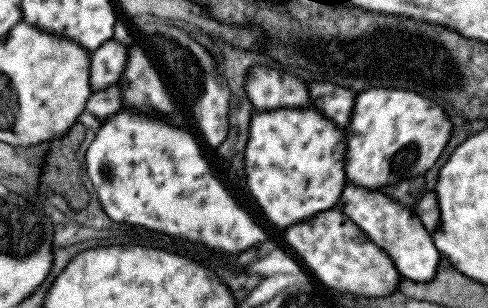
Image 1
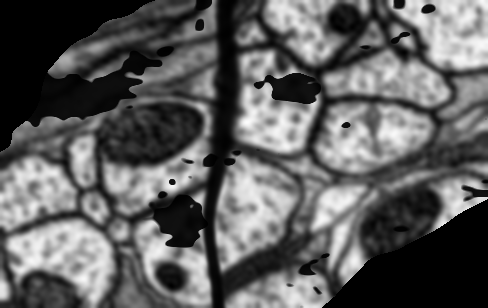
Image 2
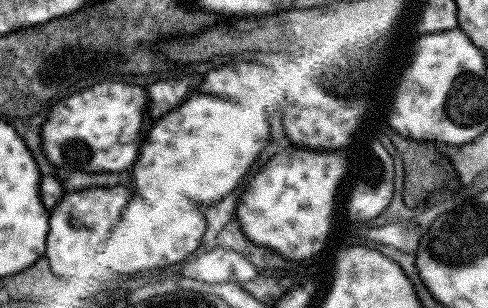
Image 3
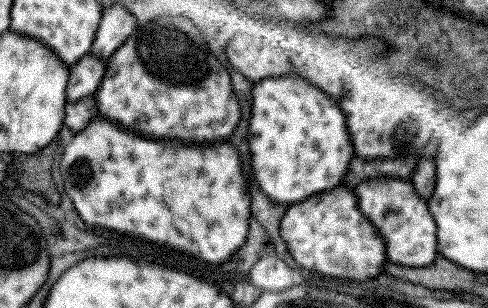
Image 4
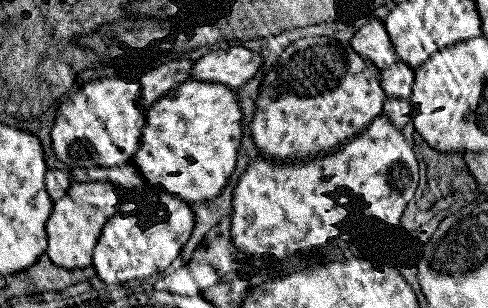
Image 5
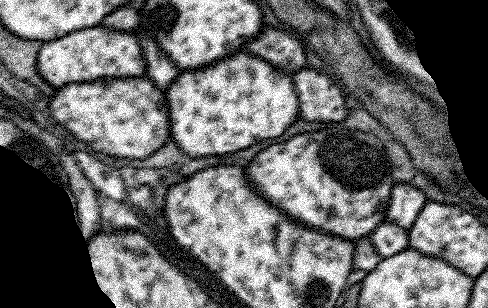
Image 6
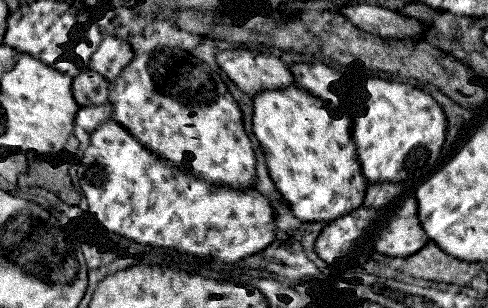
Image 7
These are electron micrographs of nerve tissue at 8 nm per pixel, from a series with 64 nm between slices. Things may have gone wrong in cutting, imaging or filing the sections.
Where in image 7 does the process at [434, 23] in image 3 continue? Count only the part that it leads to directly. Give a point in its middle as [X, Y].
[58, 33]

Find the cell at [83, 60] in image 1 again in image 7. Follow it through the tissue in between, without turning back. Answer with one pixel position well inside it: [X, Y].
[17, 107]

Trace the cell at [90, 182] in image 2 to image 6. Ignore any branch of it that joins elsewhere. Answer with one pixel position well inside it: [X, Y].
[406, 203]

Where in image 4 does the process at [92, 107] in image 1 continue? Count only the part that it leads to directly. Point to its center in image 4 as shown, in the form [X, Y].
[78, 114]

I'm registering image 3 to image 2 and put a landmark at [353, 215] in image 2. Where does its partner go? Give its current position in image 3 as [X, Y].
[216, 286]

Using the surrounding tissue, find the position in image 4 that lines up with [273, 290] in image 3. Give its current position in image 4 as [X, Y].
[235, 297]

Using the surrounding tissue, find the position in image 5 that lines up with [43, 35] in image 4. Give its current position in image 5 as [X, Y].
[446, 40]

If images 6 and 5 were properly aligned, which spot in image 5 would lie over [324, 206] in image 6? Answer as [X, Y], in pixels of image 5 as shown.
[341, 120]

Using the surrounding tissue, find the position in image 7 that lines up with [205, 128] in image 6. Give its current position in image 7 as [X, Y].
[319, 197]

